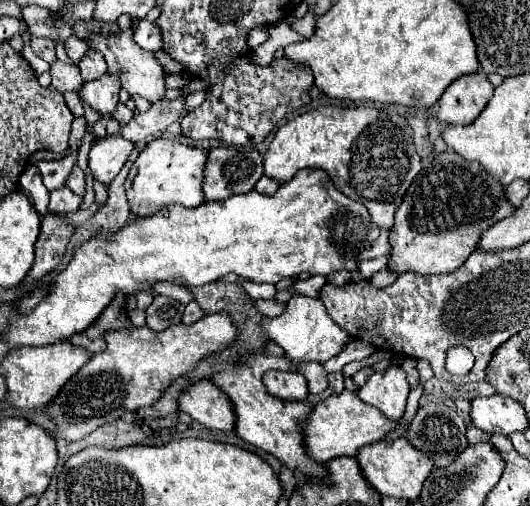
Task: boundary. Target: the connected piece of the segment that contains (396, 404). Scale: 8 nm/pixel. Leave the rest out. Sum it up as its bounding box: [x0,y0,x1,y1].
[358,365,410,419]

